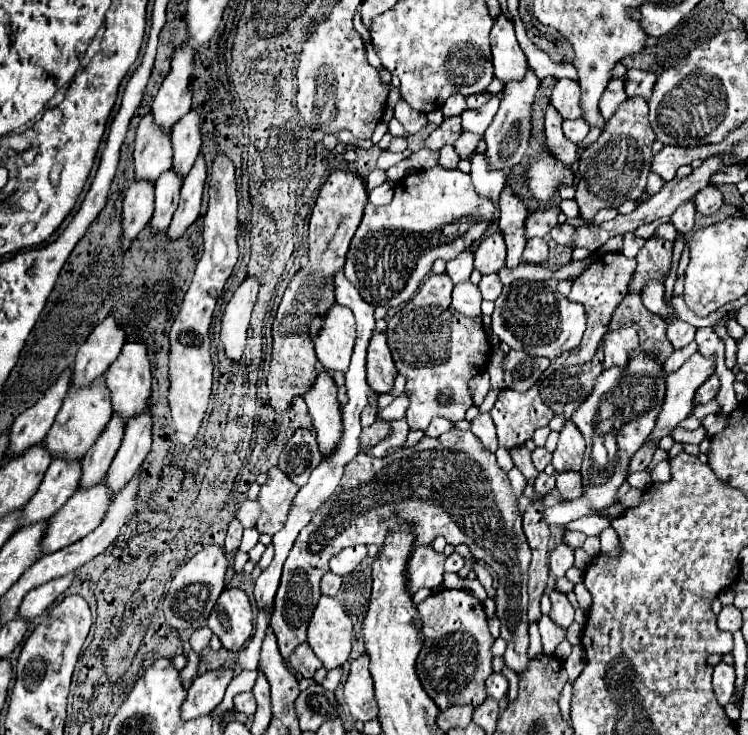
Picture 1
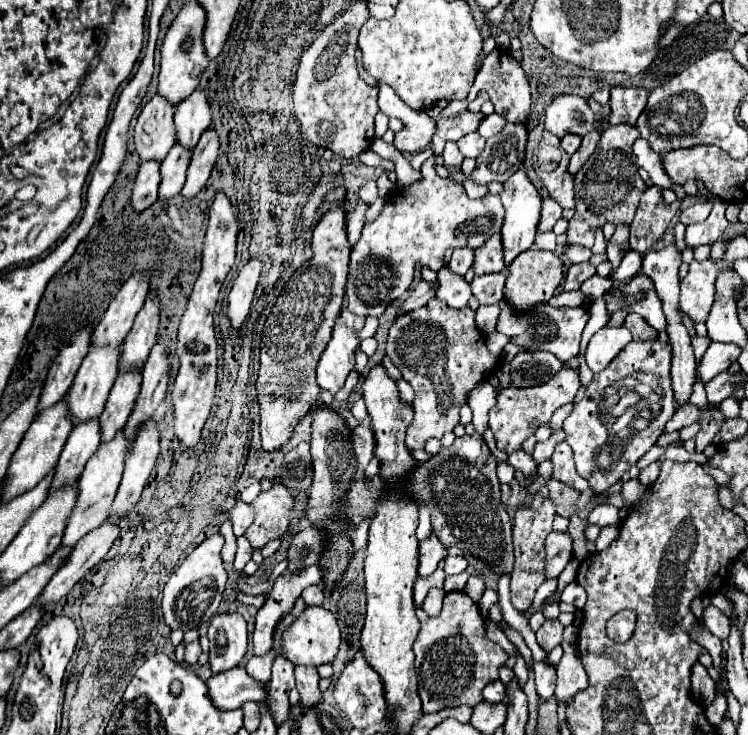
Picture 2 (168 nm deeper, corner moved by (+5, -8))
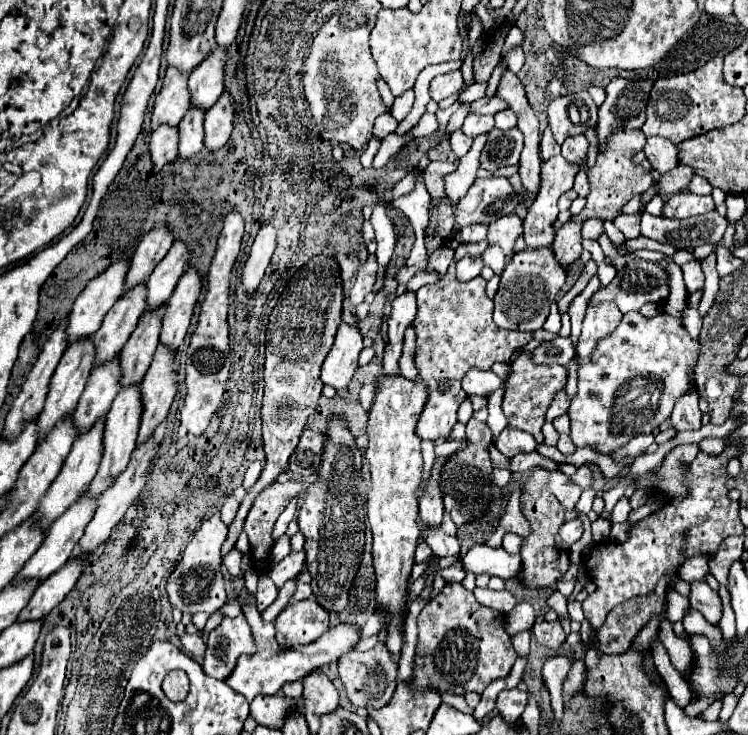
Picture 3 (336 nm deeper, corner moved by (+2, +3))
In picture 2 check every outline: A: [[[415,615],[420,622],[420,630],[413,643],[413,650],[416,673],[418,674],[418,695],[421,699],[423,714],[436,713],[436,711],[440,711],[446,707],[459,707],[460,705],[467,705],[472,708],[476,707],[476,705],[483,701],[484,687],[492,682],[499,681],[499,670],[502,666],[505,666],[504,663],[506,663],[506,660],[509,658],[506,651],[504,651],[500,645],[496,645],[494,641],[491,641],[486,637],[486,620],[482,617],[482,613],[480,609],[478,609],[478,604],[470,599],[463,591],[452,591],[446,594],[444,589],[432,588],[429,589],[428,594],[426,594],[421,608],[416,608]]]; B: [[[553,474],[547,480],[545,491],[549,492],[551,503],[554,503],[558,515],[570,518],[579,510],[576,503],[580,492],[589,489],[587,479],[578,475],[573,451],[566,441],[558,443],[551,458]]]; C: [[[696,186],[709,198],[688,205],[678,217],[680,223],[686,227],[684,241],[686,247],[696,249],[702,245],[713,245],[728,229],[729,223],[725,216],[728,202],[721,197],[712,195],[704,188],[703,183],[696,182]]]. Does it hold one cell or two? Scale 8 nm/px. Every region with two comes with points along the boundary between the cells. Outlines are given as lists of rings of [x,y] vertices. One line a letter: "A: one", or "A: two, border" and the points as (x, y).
A: two, border (445, 593), (442, 598), (442, 604), (434, 615), (428, 615), (420, 608)
B: two, border (551, 478), (555, 478), (579, 492)
C: two, border (708, 198), (712, 207), (709, 214), (699, 222), (686, 225)

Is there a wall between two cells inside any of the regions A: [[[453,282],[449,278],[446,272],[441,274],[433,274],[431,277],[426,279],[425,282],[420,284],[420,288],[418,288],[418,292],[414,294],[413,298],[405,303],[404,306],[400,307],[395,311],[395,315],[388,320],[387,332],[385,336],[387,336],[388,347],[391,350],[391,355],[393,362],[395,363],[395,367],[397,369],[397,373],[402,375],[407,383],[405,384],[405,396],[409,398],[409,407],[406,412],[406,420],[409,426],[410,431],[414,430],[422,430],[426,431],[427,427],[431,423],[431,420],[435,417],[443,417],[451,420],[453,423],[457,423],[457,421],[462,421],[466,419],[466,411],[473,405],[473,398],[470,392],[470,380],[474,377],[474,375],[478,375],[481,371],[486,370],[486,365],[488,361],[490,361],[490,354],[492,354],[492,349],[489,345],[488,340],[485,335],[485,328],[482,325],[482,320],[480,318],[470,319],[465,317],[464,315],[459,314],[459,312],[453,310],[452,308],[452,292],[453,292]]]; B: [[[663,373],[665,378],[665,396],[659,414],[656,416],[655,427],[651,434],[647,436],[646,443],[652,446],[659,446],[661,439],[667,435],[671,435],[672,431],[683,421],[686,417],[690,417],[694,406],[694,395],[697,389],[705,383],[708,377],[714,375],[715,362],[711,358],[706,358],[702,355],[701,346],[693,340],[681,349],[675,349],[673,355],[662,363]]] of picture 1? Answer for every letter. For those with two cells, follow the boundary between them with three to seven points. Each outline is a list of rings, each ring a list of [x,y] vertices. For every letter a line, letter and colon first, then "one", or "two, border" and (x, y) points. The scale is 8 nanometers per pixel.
A: one
B: two, border (700, 351), (694, 352), (679, 368), (666, 376)

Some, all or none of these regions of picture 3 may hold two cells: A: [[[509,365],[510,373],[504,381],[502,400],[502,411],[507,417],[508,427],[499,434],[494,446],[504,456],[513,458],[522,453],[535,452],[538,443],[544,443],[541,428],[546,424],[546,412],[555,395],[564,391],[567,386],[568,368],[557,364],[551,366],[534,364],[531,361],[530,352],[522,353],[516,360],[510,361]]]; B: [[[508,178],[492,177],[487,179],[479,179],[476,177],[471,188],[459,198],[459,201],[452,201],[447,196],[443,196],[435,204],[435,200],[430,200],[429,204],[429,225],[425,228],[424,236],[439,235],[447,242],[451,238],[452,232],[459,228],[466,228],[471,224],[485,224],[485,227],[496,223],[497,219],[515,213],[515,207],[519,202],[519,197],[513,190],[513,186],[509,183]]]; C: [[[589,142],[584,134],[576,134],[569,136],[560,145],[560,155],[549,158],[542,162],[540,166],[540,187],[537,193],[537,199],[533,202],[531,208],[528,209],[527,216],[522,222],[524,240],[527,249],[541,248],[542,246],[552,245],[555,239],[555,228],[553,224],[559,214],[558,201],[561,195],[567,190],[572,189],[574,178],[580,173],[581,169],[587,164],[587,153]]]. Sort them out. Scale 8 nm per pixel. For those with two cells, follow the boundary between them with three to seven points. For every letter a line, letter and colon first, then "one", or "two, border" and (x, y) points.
A: two, border (508, 427), (523, 429), (538, 442)
B: one
C: two, border (560, 155), (570, 162), (579, 162), (586, 157)

